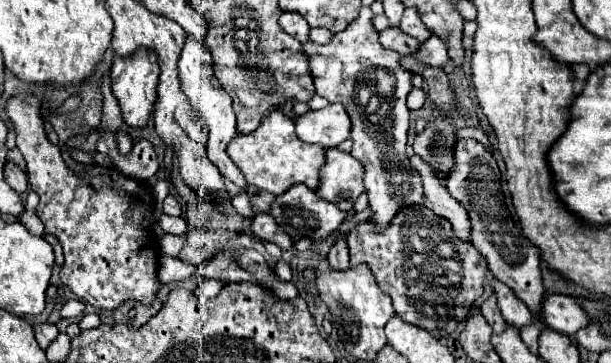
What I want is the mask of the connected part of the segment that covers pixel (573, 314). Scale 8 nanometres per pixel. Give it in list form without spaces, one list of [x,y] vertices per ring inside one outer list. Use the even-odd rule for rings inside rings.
[[[551,295],[543,303],[543,321],[549,325],[549,329],[575,335],[579,329],[589,325],[589,317],[581,305],[565,295]]]

